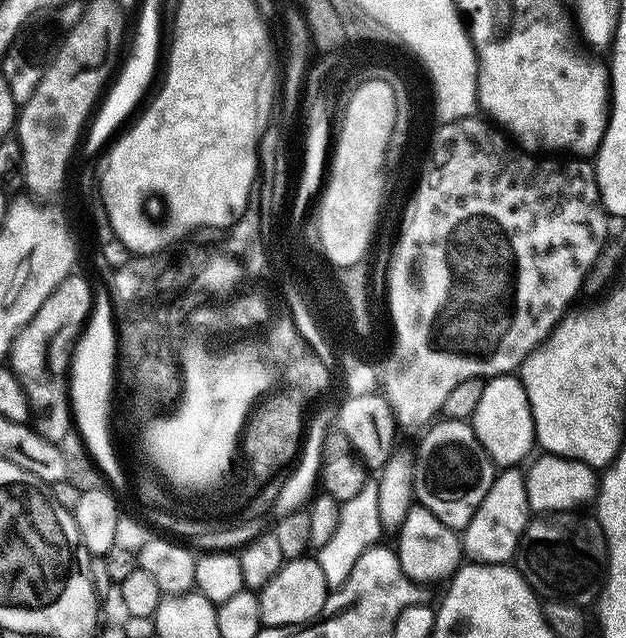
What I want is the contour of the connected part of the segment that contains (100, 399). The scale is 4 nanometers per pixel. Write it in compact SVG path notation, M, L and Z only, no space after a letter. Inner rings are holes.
M93 301L93 308L83 326L83 332L73 350L73 360L69 370L69 396L71 399L71 412L73 425L83 436L91 457L103 468L102 476L106 480L115 477L119 481L119 465L115 465L120 459L118 454L111 457L111 445L107 445L107 385L117 385L116 380L116 354L117 354L117 322L113 316L113 301Z

